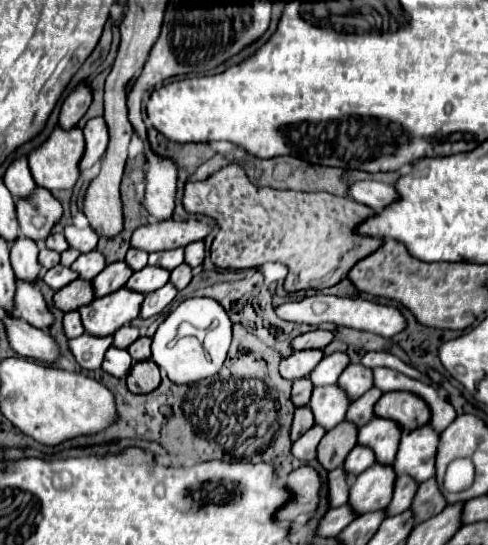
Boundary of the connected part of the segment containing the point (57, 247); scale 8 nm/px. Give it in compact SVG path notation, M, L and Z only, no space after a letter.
M51 234L51 236L47 236L45 246L47 246L49 250L55 250L55 252L63 252L63 250L69 248L67 240L65 240L61 234Z

